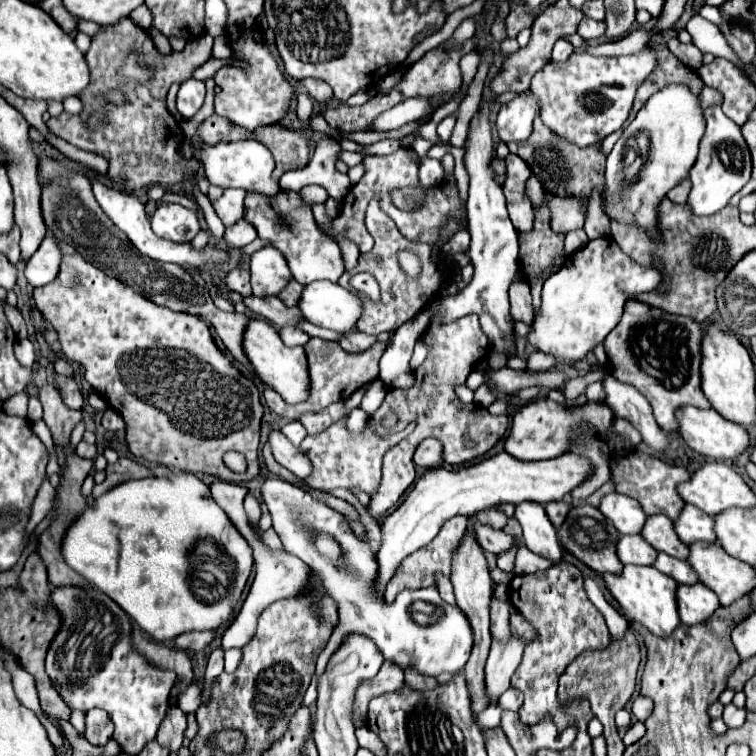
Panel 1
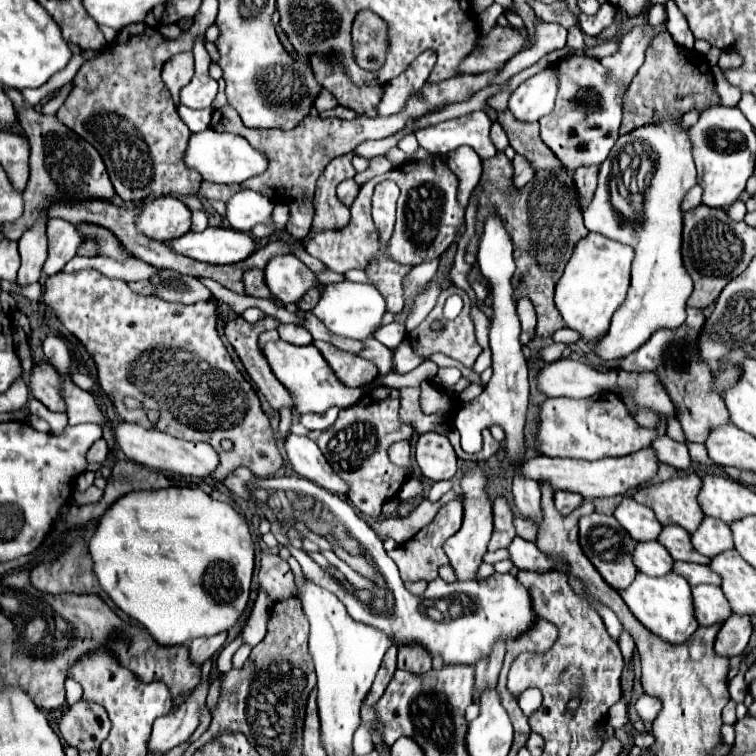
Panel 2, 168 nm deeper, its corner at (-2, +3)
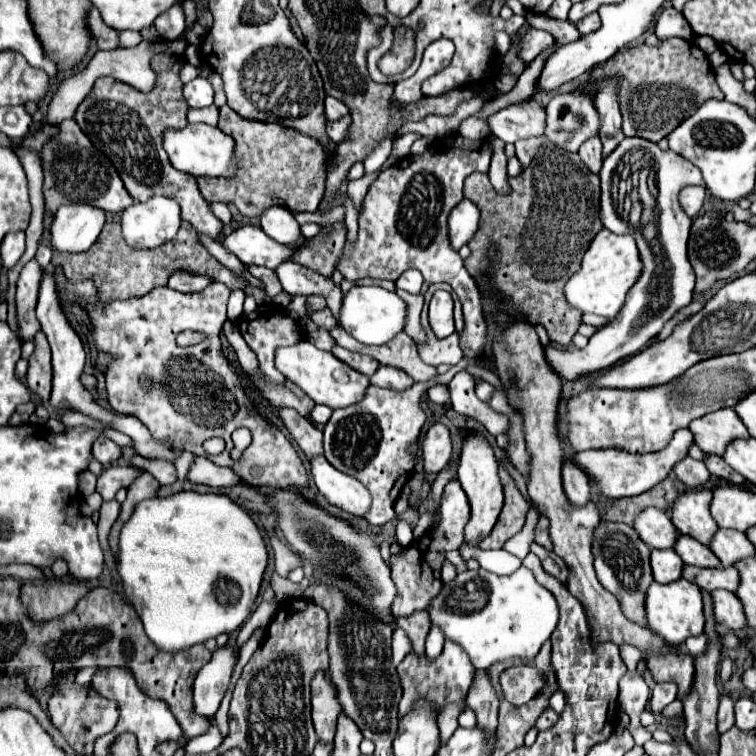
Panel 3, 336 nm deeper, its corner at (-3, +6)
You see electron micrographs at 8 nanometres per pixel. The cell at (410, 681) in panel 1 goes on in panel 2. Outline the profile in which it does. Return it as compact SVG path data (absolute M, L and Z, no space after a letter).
M404 644L398 648L398 668L408 672L428 672L432 668L432 656L428 648L420 648L420 644Z

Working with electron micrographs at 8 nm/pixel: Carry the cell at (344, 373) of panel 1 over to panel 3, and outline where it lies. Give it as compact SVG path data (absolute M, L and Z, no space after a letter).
M335 345L335 347L331 349L331 353L333 353L339 361L343 361L343 363L349 365L351 369L355 369L355 371L367 375L367 377L371 377L371 375L377 371L377 367L379 367L379 363L377 363L373 357L359 355L359 353L353 353L353 351L347 351L347 349L339 347L339 345Z

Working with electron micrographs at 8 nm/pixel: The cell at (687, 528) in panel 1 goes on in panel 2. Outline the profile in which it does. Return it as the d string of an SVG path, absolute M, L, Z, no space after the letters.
M706 516L700 524L700 528L692 534L692 544L700 554L704 554L708 558L718 556L720 552L734 548L732 530L728 524Z

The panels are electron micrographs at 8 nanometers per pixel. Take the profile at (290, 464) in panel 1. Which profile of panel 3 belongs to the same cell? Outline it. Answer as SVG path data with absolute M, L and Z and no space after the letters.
M315 455L309 459L309 473L319 493L325 495L331 505L355 517L365 515L371 505L371 497L369 491L355 477L339 473L323 455Z

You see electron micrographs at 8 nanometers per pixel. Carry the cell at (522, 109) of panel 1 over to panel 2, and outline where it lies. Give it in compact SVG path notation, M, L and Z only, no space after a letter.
M544 68L542 72L534 74L514 90L508 108L518 120L534 122L552 112L556 92L558 92L556 68Z

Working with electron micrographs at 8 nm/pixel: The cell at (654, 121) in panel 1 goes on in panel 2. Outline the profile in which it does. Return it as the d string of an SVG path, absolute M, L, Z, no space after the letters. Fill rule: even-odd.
M660 120L658 124L648 124L636 128L628 136L620 136L618 144L612 148L608 160L600 166L598 188L584 210L584 224L590 232L604 234L620 244L628 244L634 250L632 264L632 282L628 288L628 296L624 306L620 306L614 316L610 330L596 342L594 354L604 360L620 360L640 348L652 332L660 328L678 328L686 320L686 300L692 294L692 278L688 276L682 264L682 208L680 202L686 196L688 188L696 184L696 168L692 160L692 144L688 140L686 130L680 124L670 120ZM640 140L652 148L656 154L656 170L652 176L652 184L644 194L644 220L640 224L624 224L622 216L610 204L610 170L612 160L624 150L628 142Z

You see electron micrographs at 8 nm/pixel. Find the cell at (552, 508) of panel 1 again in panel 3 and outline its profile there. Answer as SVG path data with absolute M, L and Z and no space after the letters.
M563 465L563 489L573 507L583 507L591 501L589 479L579 469L573 469L573 465Z

